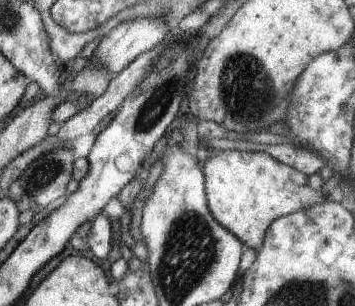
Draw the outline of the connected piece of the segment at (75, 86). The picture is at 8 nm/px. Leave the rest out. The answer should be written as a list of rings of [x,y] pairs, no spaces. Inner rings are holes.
[[[91,57],[87,60],[87,65],[73,81],[68,77],[61,85],[67,94],[70,92],[92,94],[97,98],[107,90],[109,81],[112,79],[111,75],[103,69],[103,66],[94,62]]]

